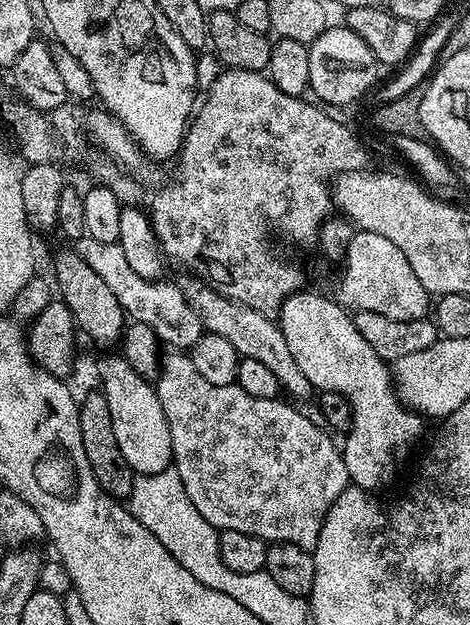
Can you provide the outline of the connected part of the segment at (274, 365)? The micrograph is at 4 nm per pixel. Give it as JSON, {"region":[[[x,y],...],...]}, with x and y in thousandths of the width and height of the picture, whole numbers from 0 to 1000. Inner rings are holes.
{"region":[[[398,440],[398,445],[385,450],[385,461],[402,491],[419,498],[438,531],[470,536],[470,542],[487,542],[487,549],[496,549],[496,555],[509,563],[511,573],[547,574],[547,581],[572,587],[572,594],[589,600],[596,624],[604,630],[613,629],[613,637],[664,634],[657,606],[649,606],[640,587],[632,587],[632,574],[623,574],[623,562],[615,549],[606,549],[600,526],[579,509],[555,504],[555,498],[538,498],[538,491],[521,491],[491,475],[470,472],[438,450],[413,440]]]}

